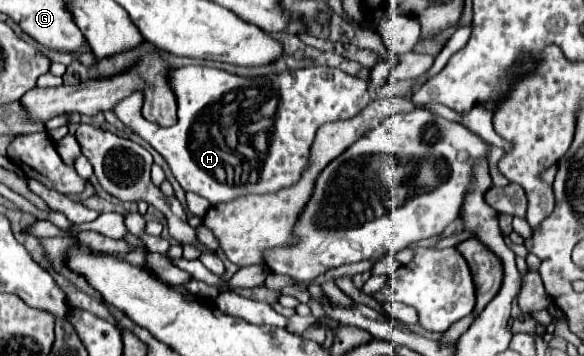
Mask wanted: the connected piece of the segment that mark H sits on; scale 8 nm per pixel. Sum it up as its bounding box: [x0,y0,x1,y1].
[113,66,373,206]

